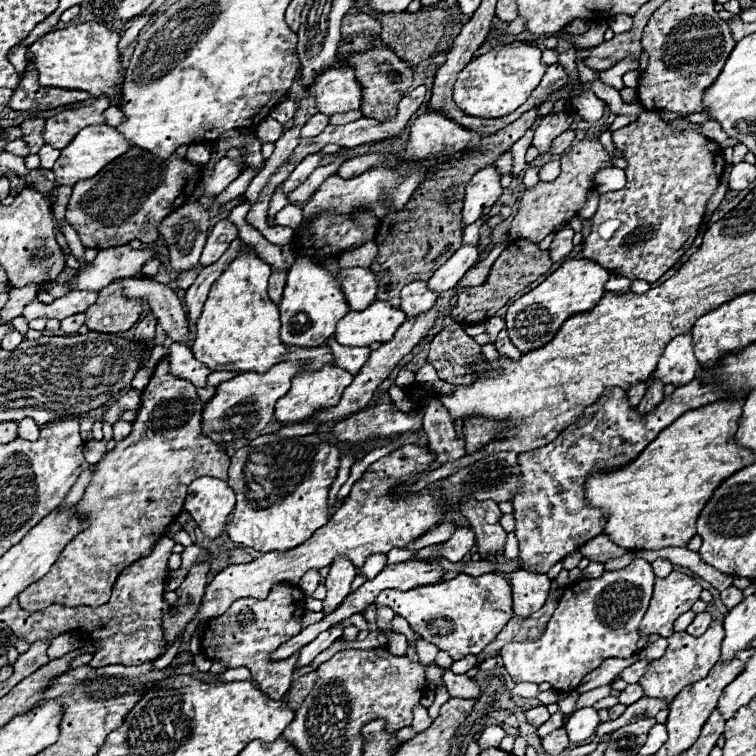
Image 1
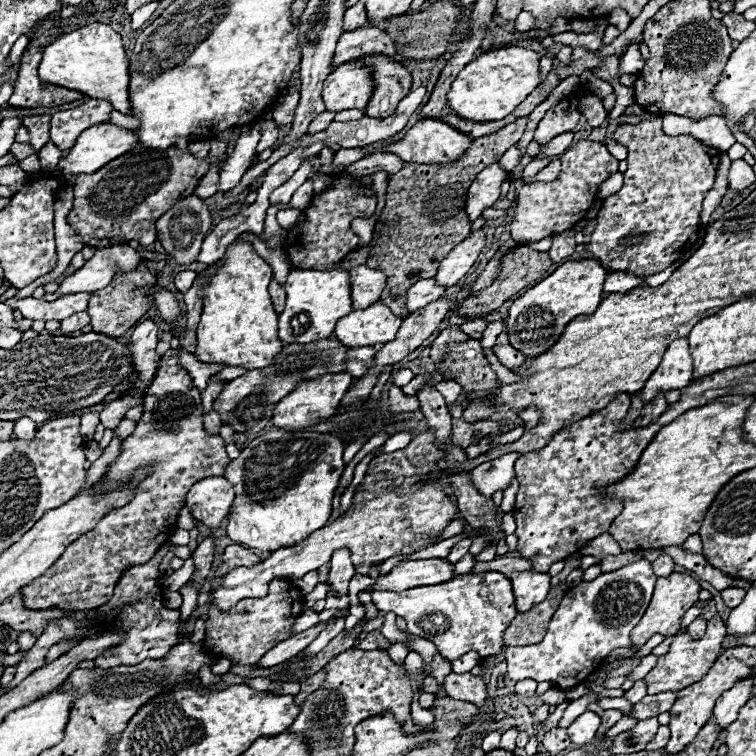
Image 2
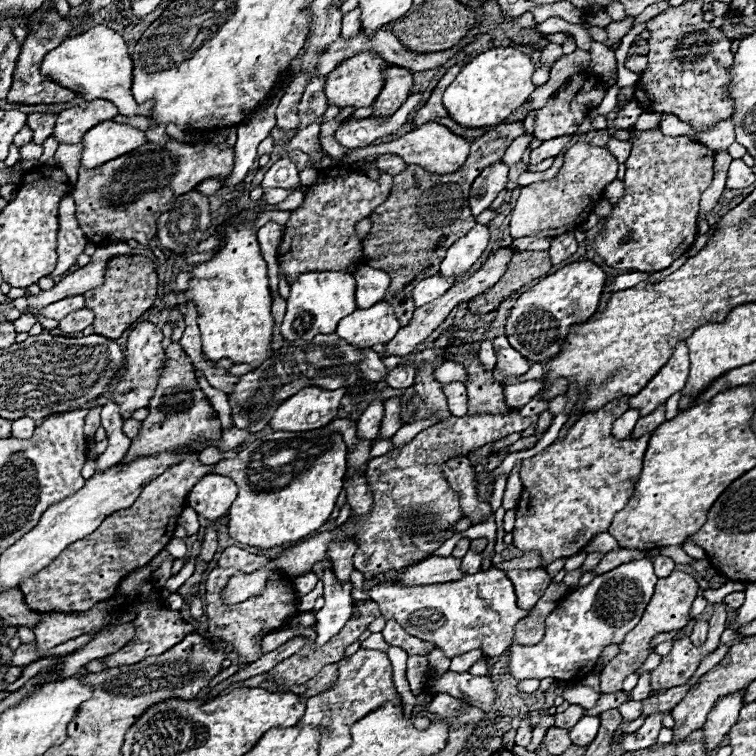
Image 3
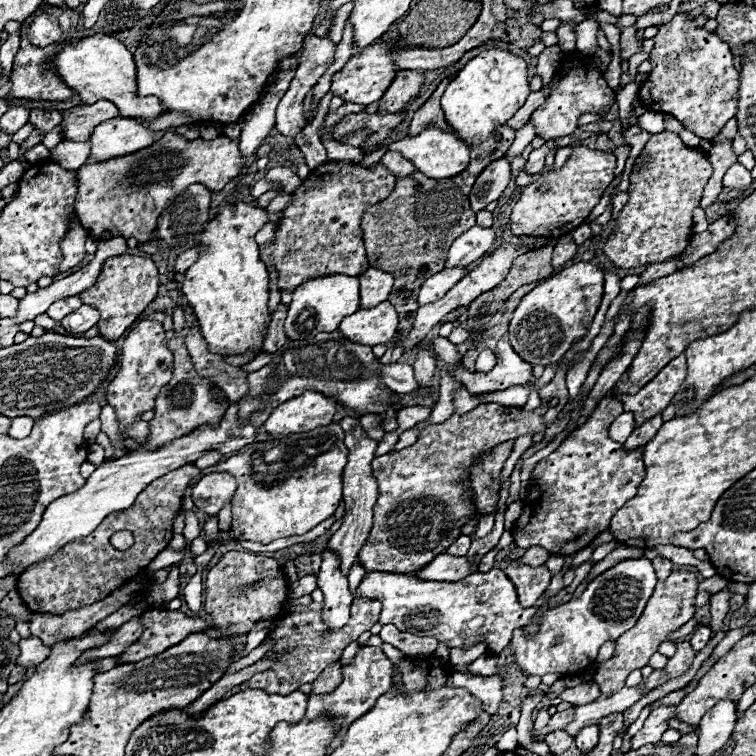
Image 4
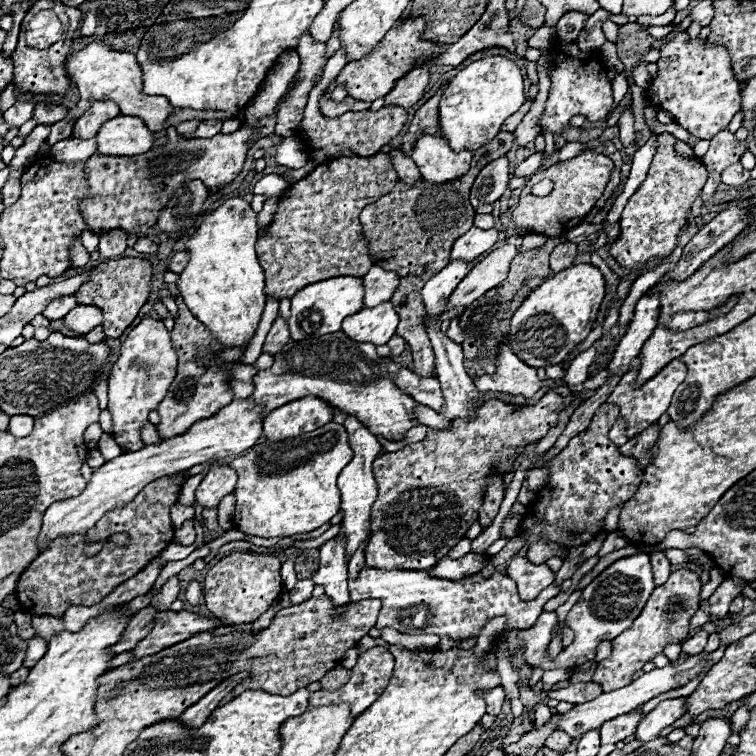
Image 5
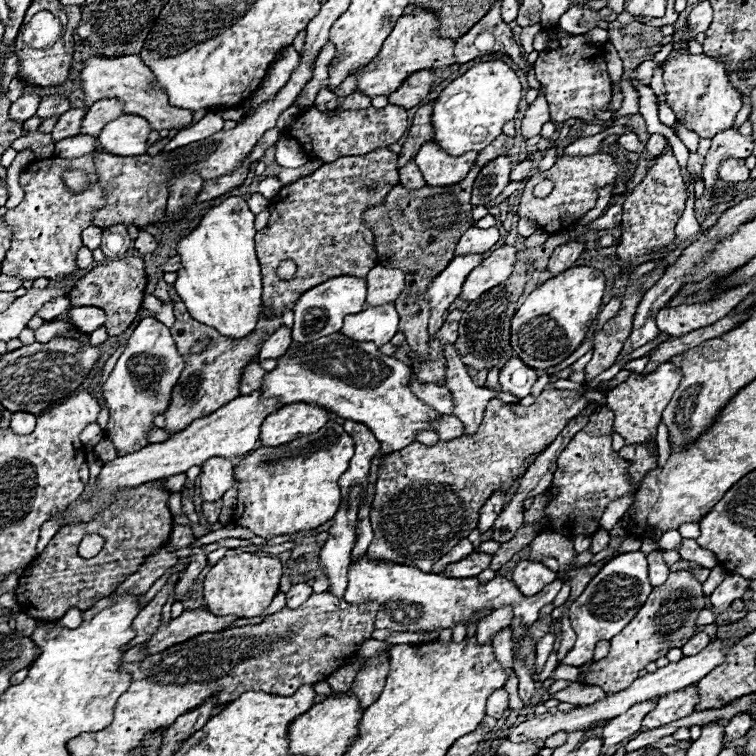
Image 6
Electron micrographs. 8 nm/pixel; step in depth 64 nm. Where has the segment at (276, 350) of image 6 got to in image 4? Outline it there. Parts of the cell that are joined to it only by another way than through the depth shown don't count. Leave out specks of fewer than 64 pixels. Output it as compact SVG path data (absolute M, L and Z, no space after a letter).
M278 304L278 308L272 312L272 322L268 328L268 336L264 340L264 350L270 354L282 348L282 344L288 340L284 334L284 320L286 320L286 306Z

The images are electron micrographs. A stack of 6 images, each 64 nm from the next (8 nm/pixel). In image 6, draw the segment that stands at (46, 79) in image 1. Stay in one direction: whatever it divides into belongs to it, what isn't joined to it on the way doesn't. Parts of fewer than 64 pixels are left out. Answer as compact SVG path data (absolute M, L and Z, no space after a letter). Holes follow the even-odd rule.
M92 54L84 60L82 72L82 92L84 92L84 102L96 102L102 98L120 98L124 102L124 112L126 114L138 114L148 120L152 130L180 130L188 124L192 124L192 112L182 110L176 106L170 106L166 100L166 92L154 92L150 88L150 70L142 60L134 54L130 56L112 56L104 58L98 54ZM86 104L84 108L72 108L72 110L64 112L64 114L60 116L58 124L54 126L54 130L50 132L50 134L52 134L52 140L58 142L58 140L64 140L64 138L78 136L78 132L80 132L80 130L78 130L78 124L80 124L80 120L82 120L82 116L86 114L88 108L90 108L90 106Z

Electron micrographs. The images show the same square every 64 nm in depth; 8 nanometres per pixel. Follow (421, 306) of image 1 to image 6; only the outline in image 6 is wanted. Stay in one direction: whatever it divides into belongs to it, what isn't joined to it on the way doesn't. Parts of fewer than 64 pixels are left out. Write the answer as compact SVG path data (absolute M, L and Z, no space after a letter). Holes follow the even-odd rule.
M472 254L472 256L456 256L440 276L432 280L432 284L426 288L426 294L430 298L430 318L428 324L429 336L434 338L444 322L446 308L456 300L460 294L460 288L470 274L472 268L476 268L486 256L484 254ZM446 344L446 388L452 394L454 400L454 410L452 414L456 414L468 432L476 432L478 424L482 420L482 412L488 404L488 400L498 398L505 403L517 404L520 399L506 392L493 392L488 388L480 388L476 386L468 372L466 366L460 360L458 350L454 348L454 344Z

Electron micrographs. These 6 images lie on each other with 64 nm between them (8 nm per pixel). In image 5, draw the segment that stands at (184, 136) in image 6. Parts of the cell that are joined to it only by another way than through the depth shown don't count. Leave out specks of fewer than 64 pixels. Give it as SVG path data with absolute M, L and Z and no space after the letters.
M202 120L198 130L194 132L194 138L212 138L220 134L220 128L222 128L222 120Z

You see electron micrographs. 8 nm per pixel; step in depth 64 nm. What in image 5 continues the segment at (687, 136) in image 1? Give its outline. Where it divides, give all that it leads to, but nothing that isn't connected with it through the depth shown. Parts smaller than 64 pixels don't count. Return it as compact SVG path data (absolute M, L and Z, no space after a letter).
M658 134L656 142L658 146L648 176L628 200L620 218L620 236L608 248L622 268L636 268L650 260L662 260L674 252L678 246L678 234L686 224L686 216L708 180L708 170L700 158L682 158L676 154L676 138L672 134Z

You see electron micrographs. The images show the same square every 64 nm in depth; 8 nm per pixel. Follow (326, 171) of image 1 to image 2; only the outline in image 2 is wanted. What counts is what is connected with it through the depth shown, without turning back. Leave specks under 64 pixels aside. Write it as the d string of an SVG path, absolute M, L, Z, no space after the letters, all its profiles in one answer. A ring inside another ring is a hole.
M341 148L334 154L333 164L335 166L344 165L347 166L352 162L356 162L369 153L364 152L361 148L343 149ZM306 180L306 182L292 194L292 200L288 202L288 208L304 210L310 200L312 200L312 180Z

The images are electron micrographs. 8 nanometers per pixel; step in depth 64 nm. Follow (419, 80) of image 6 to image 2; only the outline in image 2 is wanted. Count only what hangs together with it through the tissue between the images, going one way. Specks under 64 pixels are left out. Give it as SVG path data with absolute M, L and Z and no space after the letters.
M384 54L364 56L364 66L374 78L374 92L366 106L366 116L386 118L396 112L398 102L410 92L412 76L404 64Z

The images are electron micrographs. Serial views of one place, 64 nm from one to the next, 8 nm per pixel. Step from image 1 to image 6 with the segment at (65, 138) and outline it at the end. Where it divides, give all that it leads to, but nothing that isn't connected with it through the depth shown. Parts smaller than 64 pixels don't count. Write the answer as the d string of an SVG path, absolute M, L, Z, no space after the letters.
M108 98L108 100L98 100L92 104L92 108L86 112L84 120L82 120L82 128L80 134L84 136L98 136L98 132L102 132L102 128L124 114L122 102L118 98Z

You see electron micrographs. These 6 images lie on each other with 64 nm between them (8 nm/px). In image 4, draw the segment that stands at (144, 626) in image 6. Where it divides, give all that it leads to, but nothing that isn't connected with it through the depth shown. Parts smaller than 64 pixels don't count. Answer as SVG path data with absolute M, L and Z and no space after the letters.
M132 618L130 622L126 622L124 626L120 626L118 630L112 632L114 636L110 636L110 640L98 648L90 648L86 650L76 664L86 664L90 660L98 660L98 658L108 658L108 656L118 656L124 648L128 648L134 640L138 640L138 636L142 634L142 626L138 622L138 618Z

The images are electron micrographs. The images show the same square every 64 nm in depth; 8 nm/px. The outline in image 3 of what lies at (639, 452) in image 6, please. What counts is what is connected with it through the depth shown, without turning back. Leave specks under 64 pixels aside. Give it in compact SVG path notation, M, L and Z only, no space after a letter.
M660 404L660 406L658 406L654 412L650 412L648 416L638 418L632 436L642 436L642 432L652 432L652 430L656 430L656 428L666 420L666 418L664 418L664 412L666 412L666 406Z

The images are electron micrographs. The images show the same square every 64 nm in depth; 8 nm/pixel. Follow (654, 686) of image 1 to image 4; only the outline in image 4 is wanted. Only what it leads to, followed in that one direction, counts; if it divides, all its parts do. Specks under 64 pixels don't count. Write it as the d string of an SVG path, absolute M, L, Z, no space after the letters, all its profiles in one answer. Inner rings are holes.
M722 590L718 594L712 596L710 600L710 608L712 608L712 620L710 620L710 628L712 628L712 634L720 632L722 628L722 622L724 622L724 616L728 614L728 600L734 592L730 590ZM678 642L678 644L676 644L676 654L674 654L672 658L668 658L668 662L666 662L664 670L662 670L662 672L664 672L664 678L666 678L666 680L674 680L674 678L686 674L688 668L692 666L696 654L698 654L698 652L692 650L688 642Z

